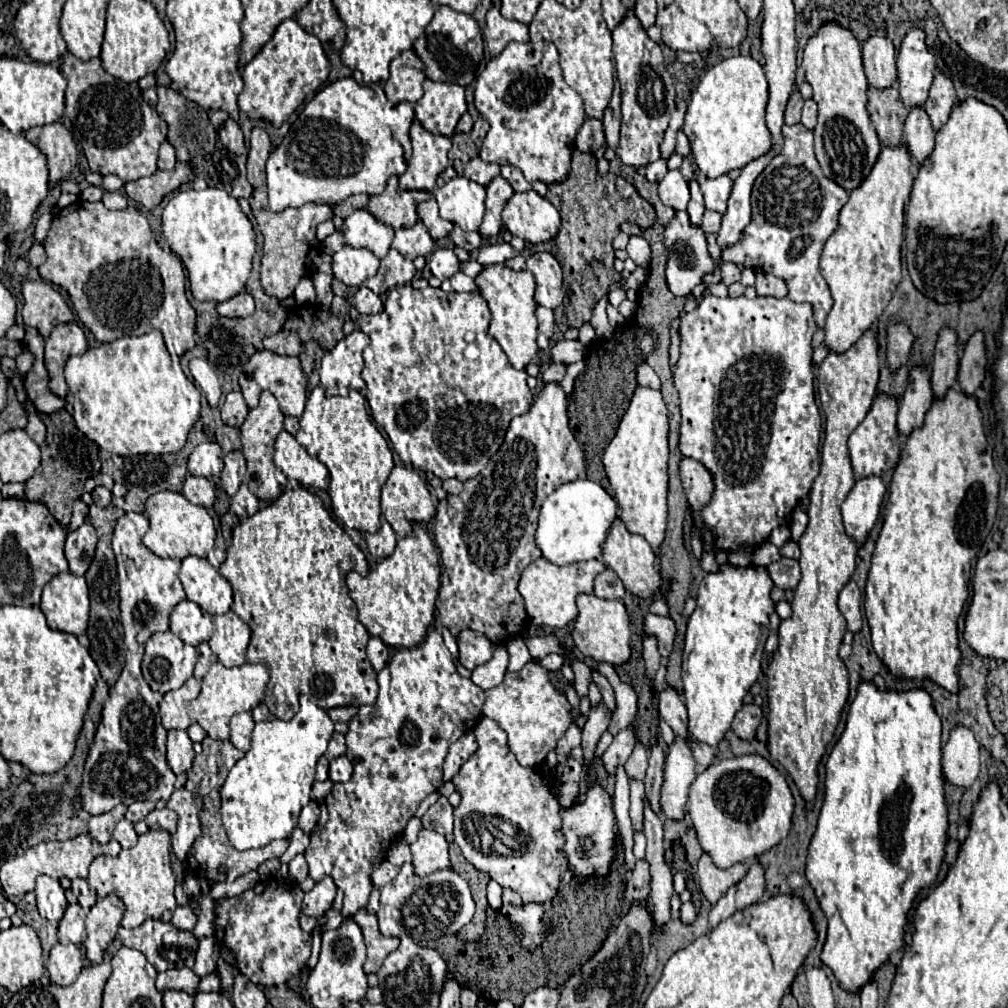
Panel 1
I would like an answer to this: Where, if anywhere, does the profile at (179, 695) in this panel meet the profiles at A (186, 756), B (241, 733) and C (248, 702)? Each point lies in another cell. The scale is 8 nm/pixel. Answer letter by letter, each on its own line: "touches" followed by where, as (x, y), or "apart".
A: touches (178, 729)
B: apart
C: touches (190, 702)

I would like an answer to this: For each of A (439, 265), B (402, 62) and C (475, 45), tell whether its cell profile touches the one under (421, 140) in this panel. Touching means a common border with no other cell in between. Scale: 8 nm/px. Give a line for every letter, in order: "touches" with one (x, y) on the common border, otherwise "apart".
A: apart
B: apart
C: apart

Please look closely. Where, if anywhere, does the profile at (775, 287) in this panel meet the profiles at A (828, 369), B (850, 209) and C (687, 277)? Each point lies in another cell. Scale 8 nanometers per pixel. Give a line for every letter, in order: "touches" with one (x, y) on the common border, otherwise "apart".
A: apart
B: apart
C: apart

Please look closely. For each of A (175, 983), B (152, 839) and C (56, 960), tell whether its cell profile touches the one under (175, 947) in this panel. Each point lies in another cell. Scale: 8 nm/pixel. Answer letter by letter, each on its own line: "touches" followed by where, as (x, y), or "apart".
A: touches (175, 967)
B: touches (145, 921)
C: apart

